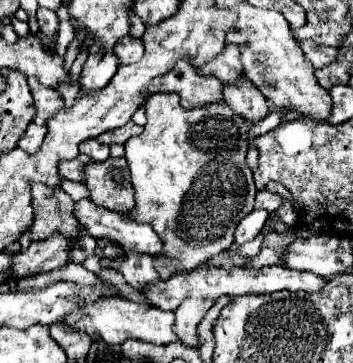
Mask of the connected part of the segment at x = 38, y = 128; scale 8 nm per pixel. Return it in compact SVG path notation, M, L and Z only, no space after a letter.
M30 123L26 133L22 135L22 139L18 141L18 147L26 153L36 153L38 147L42 145L42 139L46 135L46 125L36 125L36 123Z

